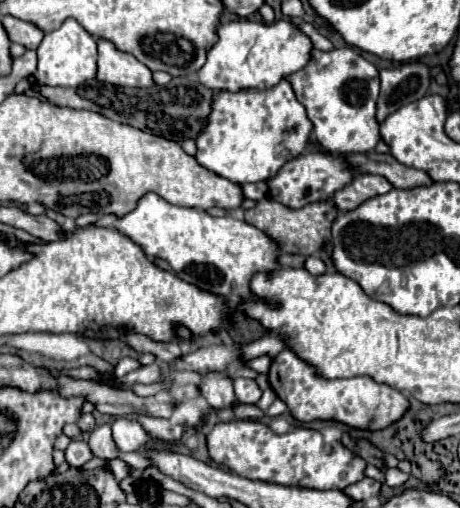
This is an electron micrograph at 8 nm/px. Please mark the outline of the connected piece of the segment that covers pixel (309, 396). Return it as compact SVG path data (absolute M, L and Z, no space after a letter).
M282 351L274 357L270 373L270 385L276 395L288 405L290 413L298 421L314 419L336 419L356 429L384 429L408 409L408 401L398 393L392 397L392 415L390 415L390 387L376 383L372 377L352 377L352 379L322 379L300 361L292 351Z

